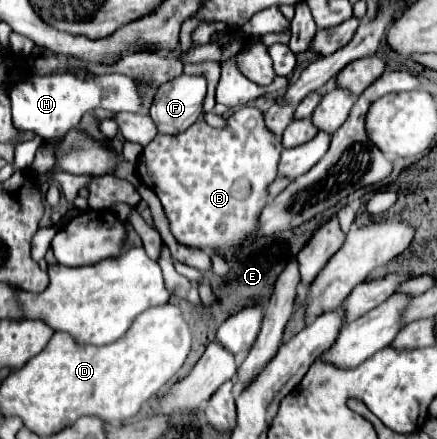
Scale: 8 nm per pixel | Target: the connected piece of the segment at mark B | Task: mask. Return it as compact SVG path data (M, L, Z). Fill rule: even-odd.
M241 106L229 116L225 128L211 128L205 120L199 120L187 132L175 136L157 134L137 160L137 176L141 184L149 184L161 200L171 232L181 244L221 254L225 254L225 250L237 252L243 246L243 238L249 238L257 228L257 216L267 202L267 188L277 176L281 150L281 138L265 126L263 112L253 106Z

